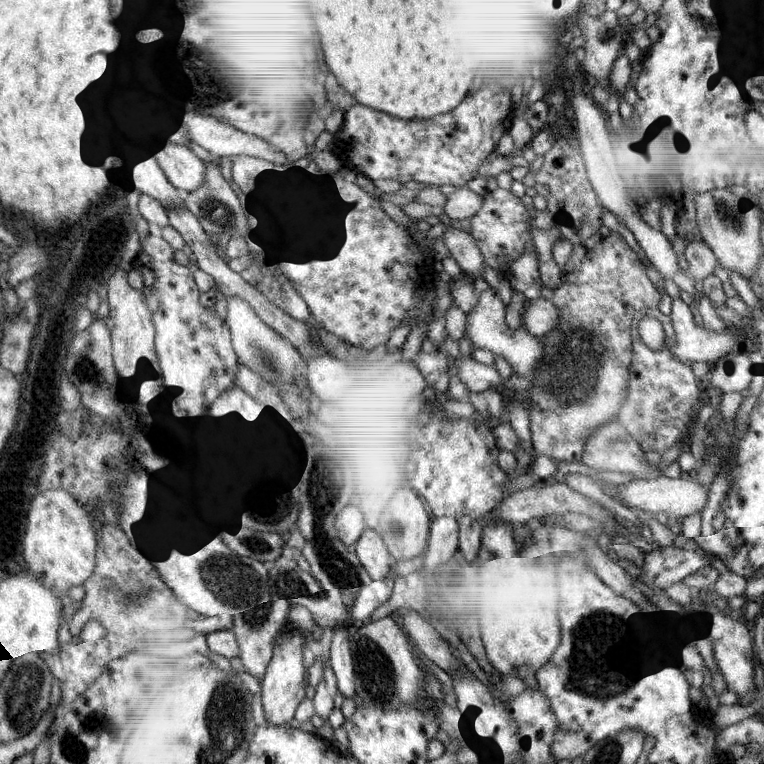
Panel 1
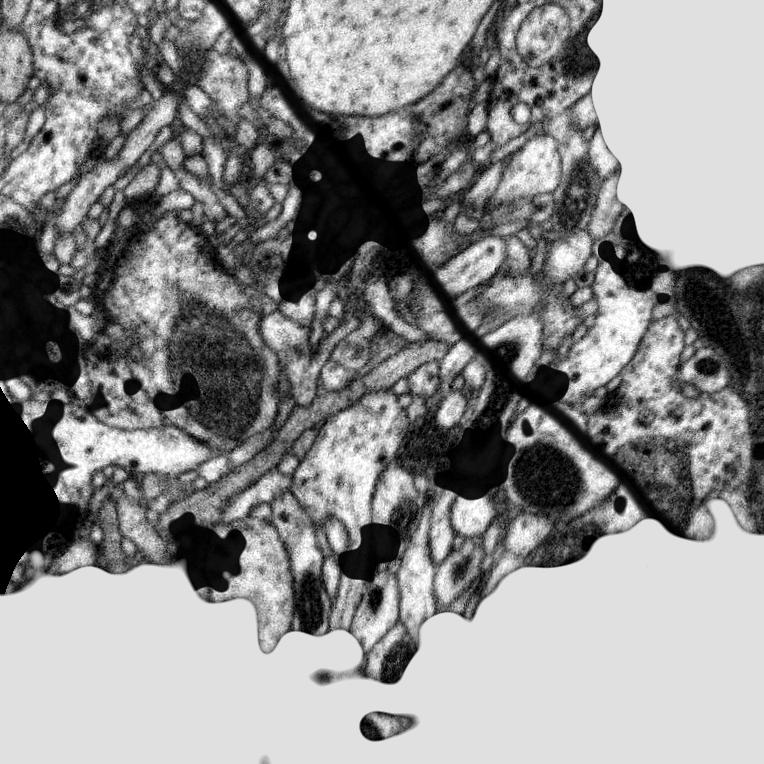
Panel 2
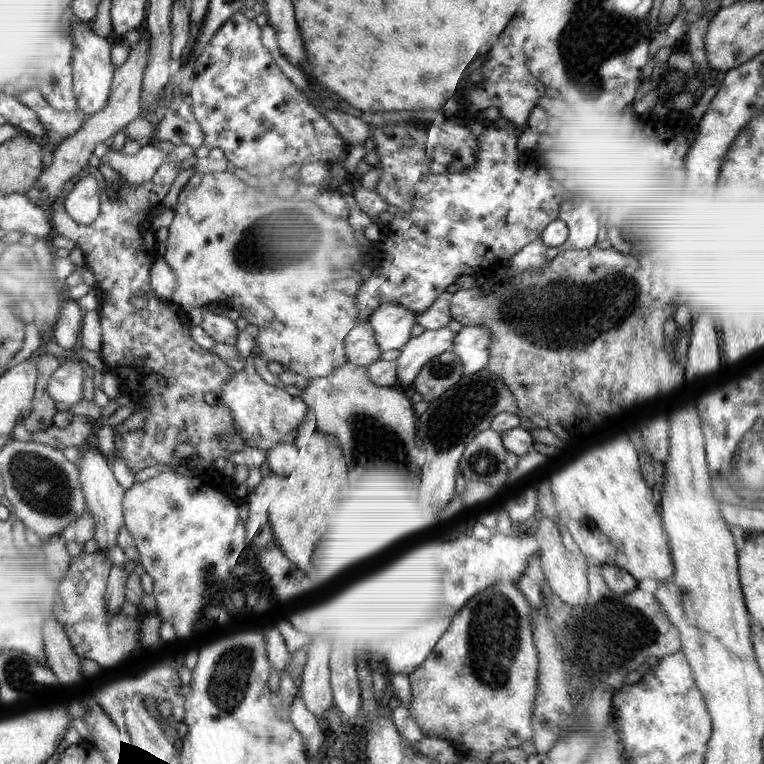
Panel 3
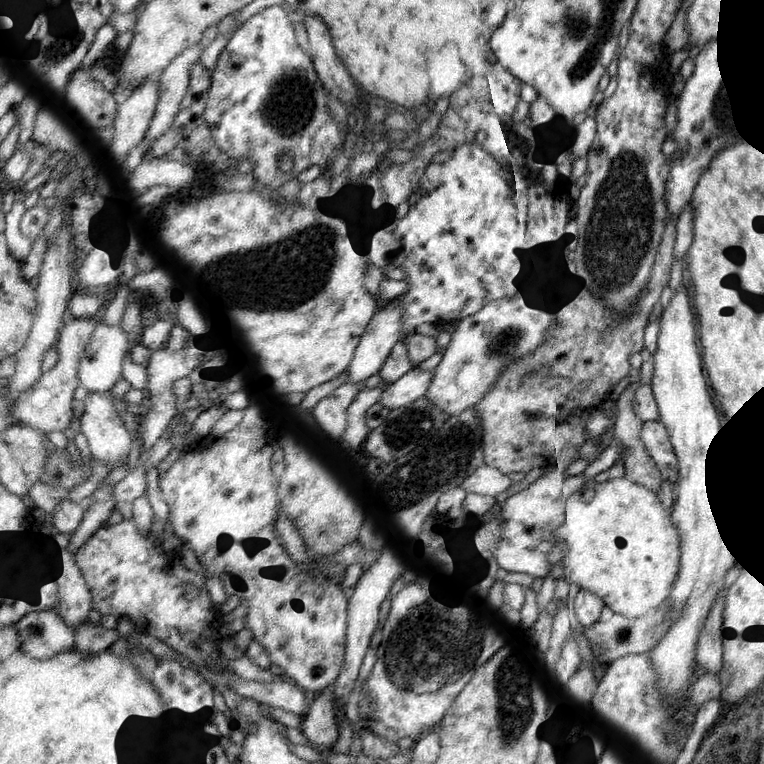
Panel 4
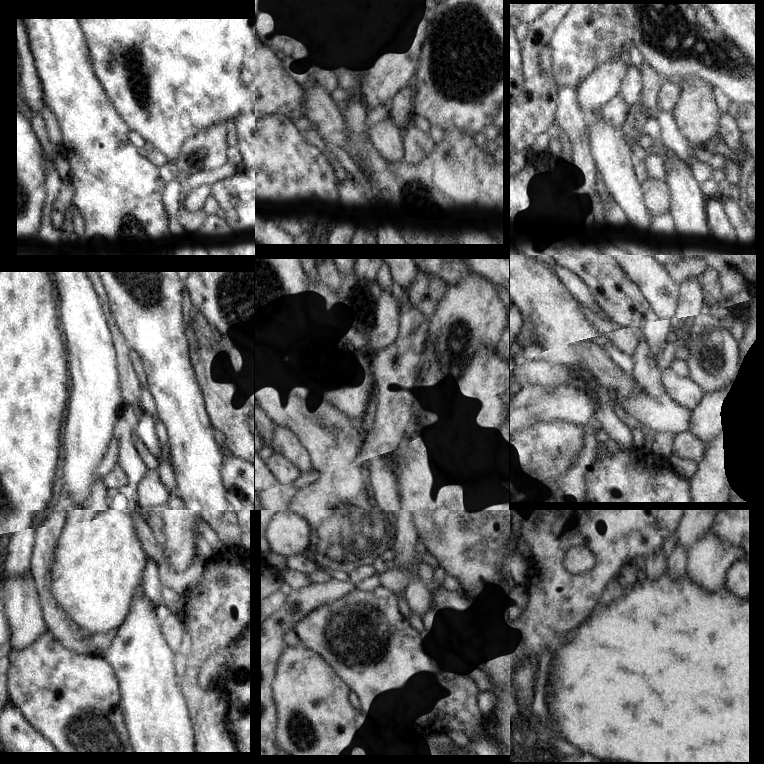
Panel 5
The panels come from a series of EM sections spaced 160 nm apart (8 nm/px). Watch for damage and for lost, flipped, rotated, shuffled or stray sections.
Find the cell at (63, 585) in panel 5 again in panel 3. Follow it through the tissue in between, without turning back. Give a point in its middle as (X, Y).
(603, 502)

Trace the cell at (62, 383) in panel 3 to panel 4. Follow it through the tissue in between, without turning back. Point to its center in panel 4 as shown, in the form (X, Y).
(101, 368)

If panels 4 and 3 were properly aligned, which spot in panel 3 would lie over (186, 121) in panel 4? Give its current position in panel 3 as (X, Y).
(180, 119)

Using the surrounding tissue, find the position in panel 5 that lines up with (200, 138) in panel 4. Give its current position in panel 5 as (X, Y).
(531, 109)

